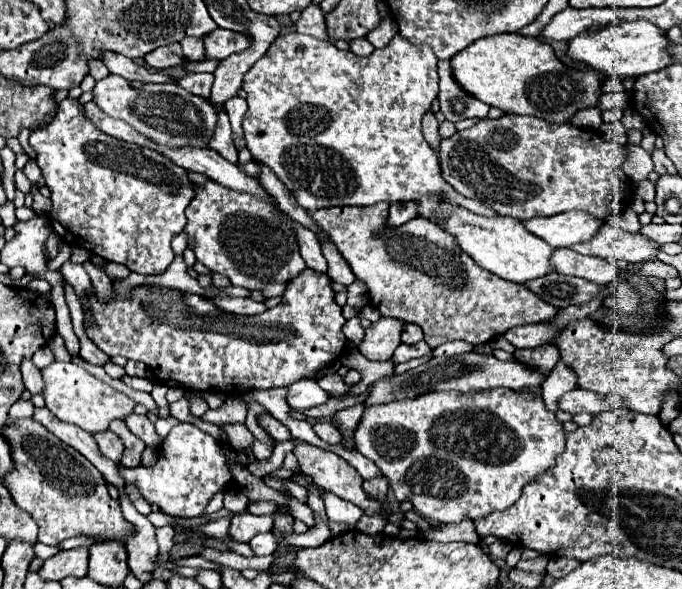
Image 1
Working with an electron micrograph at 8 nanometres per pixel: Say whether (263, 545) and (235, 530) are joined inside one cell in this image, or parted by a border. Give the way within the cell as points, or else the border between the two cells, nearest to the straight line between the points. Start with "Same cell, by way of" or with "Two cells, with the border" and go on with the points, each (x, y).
Two cells, with the border (249, 543), (251, 541), (251, 538), (254, 538), (257, 534), (274, 532)

